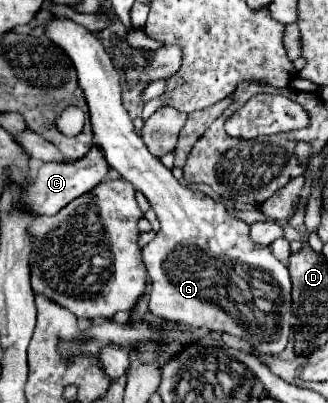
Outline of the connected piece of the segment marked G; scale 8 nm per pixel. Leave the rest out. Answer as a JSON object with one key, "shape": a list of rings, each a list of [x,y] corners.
{"shape":[[[51,17],[45,25],[45,37],[59,45],[65,53],[69,53],[69,59],[73,61],[77,71],[79,87],[83,89],[89,105],[93,133],[97,135],[95,141],[97,145],[101,145],[109,165],[149,199],[151,209],[159,217],[161,231],[143,249],[143,263],[153,281],[153,291],[149,295],[149,311],[167,319],[185,321],[193,327],[205,327],[241,337],[263,355],[283,351],[291,329],[291,279],[287,267],[271,255],[269,247],[257,245],[249,239],[247,223],[231,217],[221,203],[213,201],[205,193],[185,187],[173,177],[171,169],[167,169],[157,157],[149,153],[147,145],[135,133],[133,121],[121,105],[121,77],[119,71],[113,67],[111,57],[107,55],[97,33],[91,33],[87,27],[77,25],[71,19]]]}

